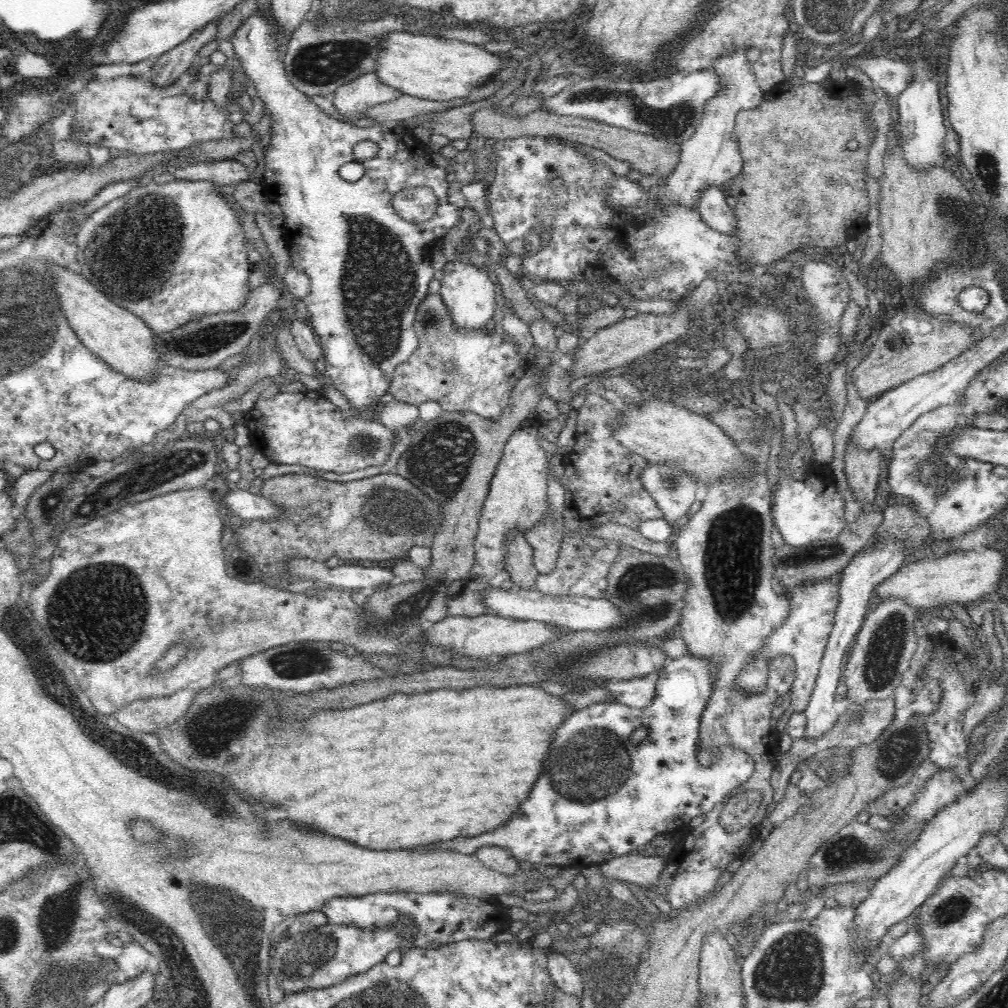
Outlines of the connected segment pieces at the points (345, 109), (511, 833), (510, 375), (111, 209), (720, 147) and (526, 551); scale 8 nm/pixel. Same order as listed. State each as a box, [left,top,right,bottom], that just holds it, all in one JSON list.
[[331,71,402,123],[426,655,754,867],[386,294,531,418],[76,179,252,333],[658,49,765,211],[505,529,539,589]]

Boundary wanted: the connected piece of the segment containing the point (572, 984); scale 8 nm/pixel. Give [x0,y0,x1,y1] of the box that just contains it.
[547,948,584,998]

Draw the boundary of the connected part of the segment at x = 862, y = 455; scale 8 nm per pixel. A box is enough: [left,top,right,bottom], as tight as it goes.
[843,442,882,512]

